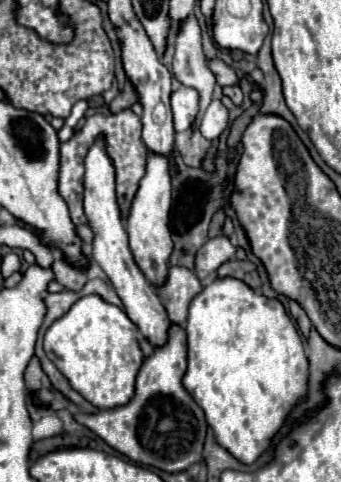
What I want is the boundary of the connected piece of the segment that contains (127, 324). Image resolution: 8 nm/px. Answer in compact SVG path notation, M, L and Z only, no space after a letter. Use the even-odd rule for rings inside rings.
M100 296L80 298L62 318L58 318L44 336L44 350L58 370L70 380L70 386L92 406L106 410L130 402L134 380L144 362L138 344L138 328L124 310L104 302Z

